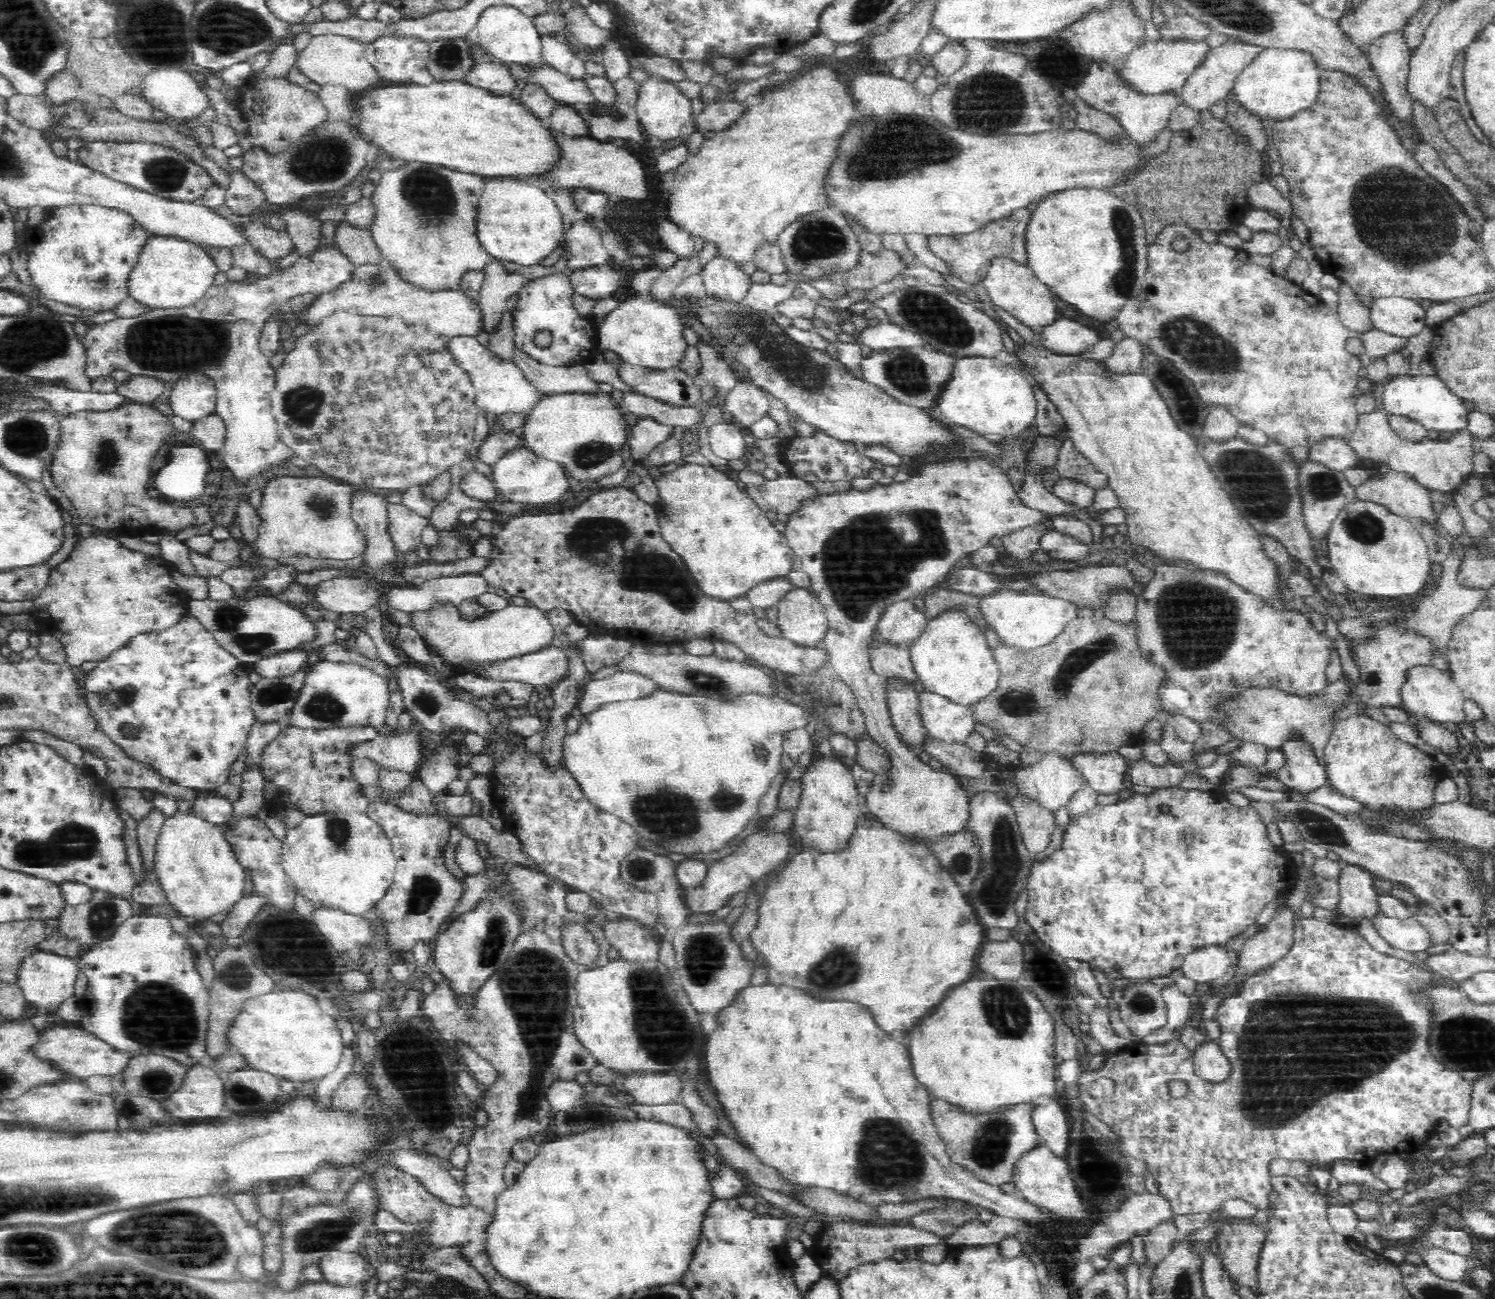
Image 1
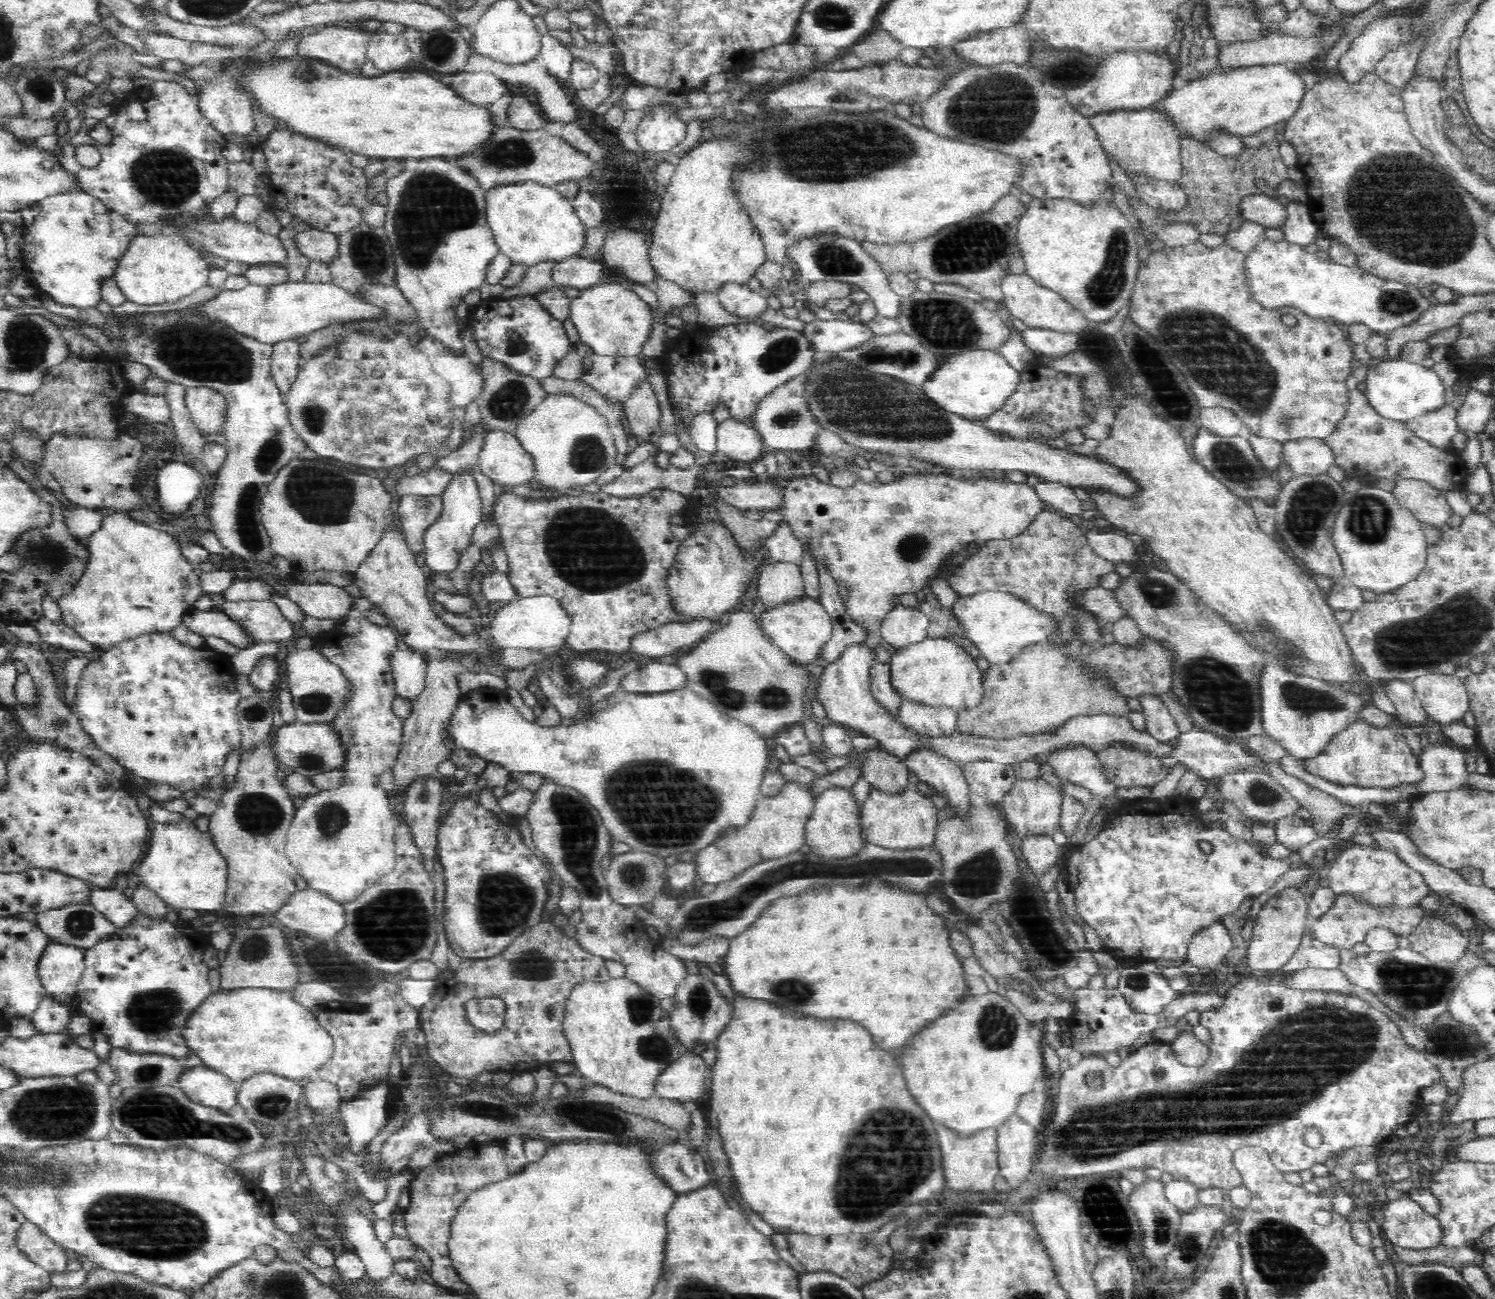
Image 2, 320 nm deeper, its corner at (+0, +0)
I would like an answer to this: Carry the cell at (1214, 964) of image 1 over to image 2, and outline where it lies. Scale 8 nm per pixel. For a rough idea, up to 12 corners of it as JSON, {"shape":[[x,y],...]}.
{"shape":[[1224,925],[1197,932],[1187,946],[1192,966],[1216,970],[1233,940]]}

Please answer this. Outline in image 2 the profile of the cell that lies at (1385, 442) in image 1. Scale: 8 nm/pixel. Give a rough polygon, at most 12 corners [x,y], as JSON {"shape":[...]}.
{"shape":[[1350,391],[1325,438],[1350,476],[1454,492],[1466,464]]}

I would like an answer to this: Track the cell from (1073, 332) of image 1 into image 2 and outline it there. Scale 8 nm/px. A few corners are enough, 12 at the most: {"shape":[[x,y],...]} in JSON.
{"shape":[[1028,327],[1024,342],[1056,357],[1078,352],[1079,332]]}

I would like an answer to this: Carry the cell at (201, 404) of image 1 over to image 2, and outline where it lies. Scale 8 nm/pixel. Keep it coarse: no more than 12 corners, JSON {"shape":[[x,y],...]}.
{"shape":[[185,388],[184,405],[202,434],[218,434],[226,401],[216,390]]}

